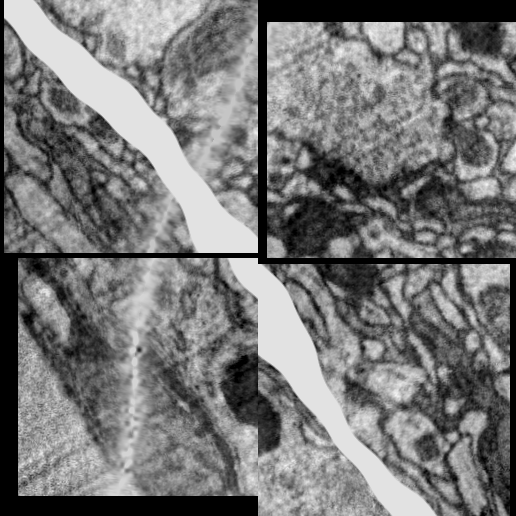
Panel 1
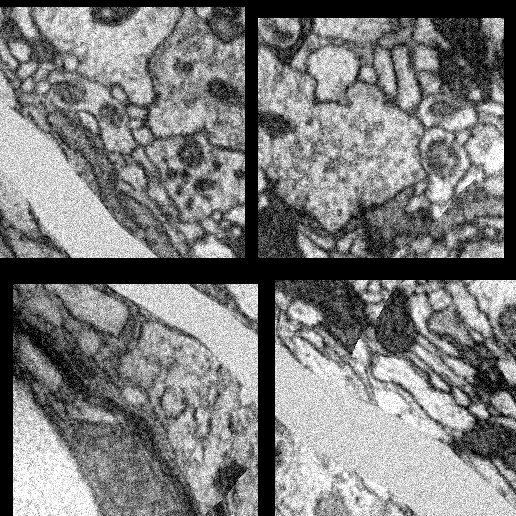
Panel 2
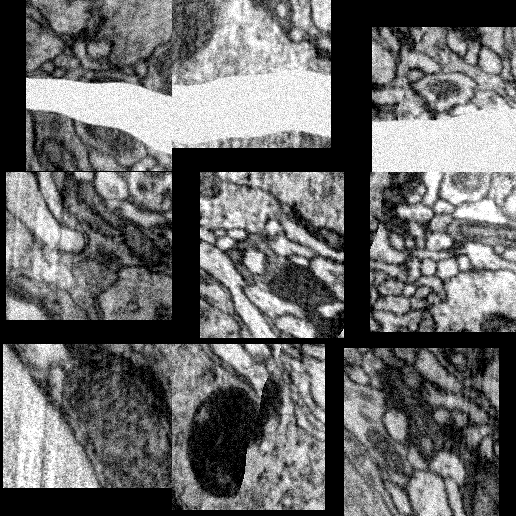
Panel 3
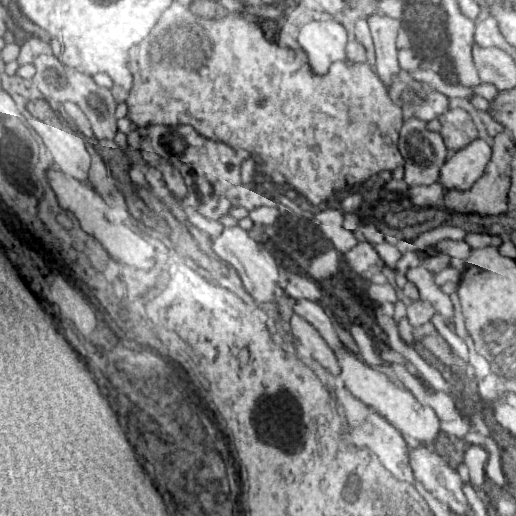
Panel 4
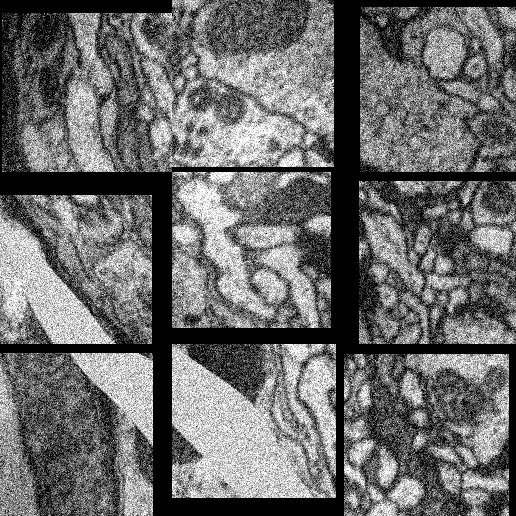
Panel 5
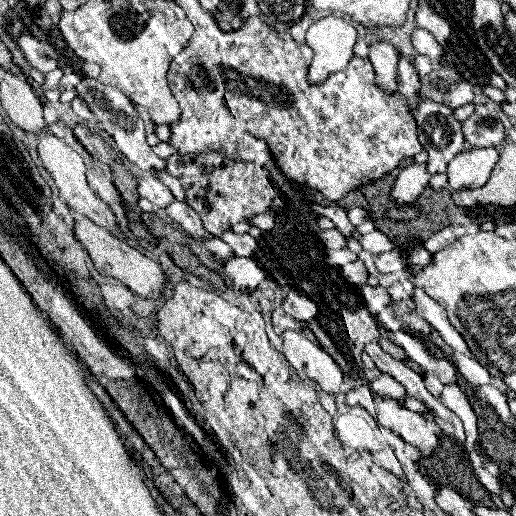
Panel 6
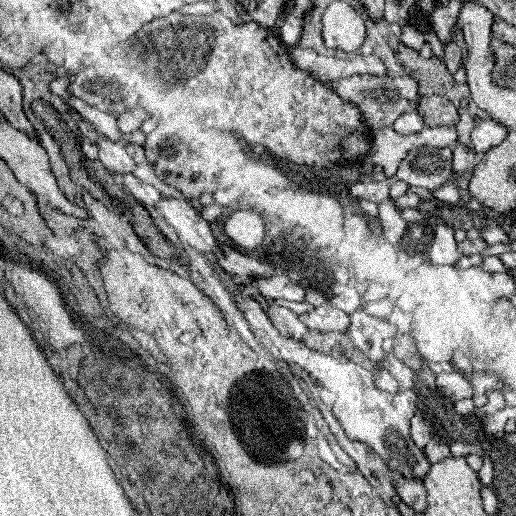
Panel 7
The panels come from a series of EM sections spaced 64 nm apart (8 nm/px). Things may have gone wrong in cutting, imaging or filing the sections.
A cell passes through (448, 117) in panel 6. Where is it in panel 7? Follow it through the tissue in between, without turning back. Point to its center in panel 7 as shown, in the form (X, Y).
(427, 168)

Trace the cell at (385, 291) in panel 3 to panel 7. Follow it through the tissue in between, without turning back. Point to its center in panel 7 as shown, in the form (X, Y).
(375, 292)

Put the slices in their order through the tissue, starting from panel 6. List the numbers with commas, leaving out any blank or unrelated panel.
6, 2, 4, 1, 5, 3, 7

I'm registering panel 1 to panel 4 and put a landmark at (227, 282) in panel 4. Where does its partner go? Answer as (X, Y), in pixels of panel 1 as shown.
(205, 263)

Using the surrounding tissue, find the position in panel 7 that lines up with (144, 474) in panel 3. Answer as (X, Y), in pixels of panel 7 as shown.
(161, 455)

